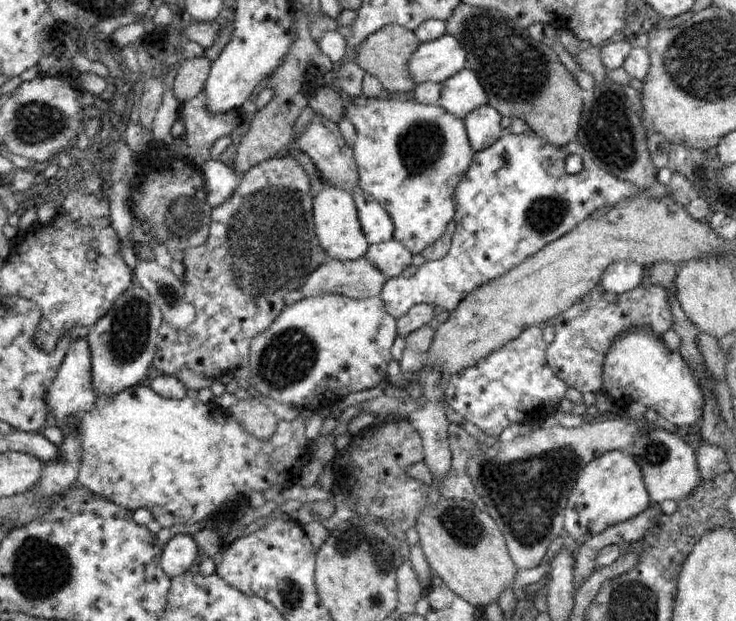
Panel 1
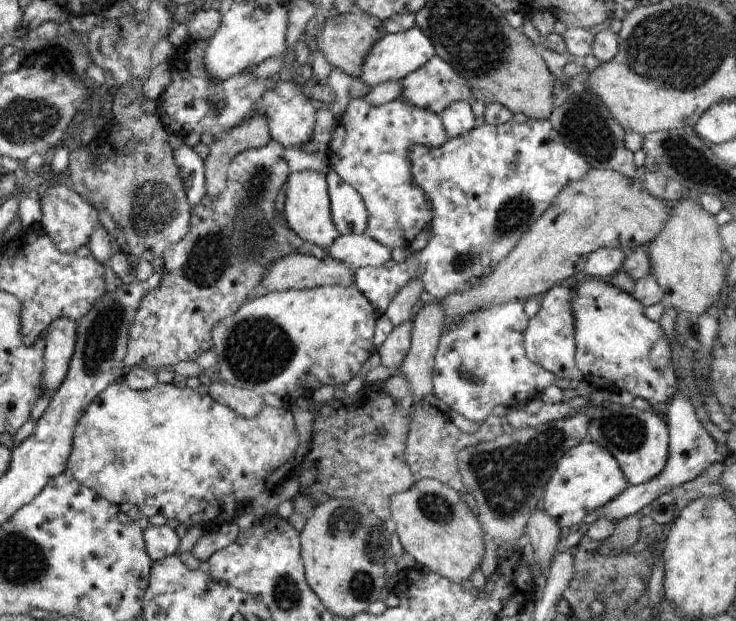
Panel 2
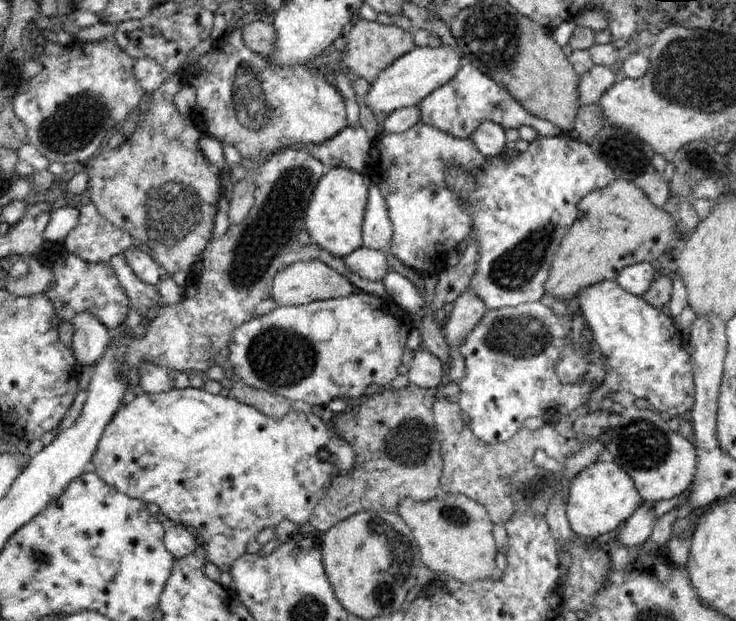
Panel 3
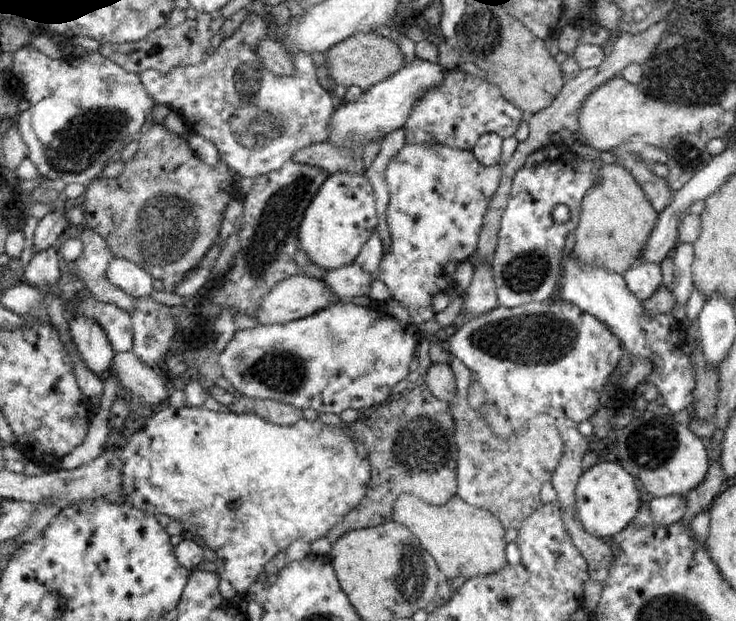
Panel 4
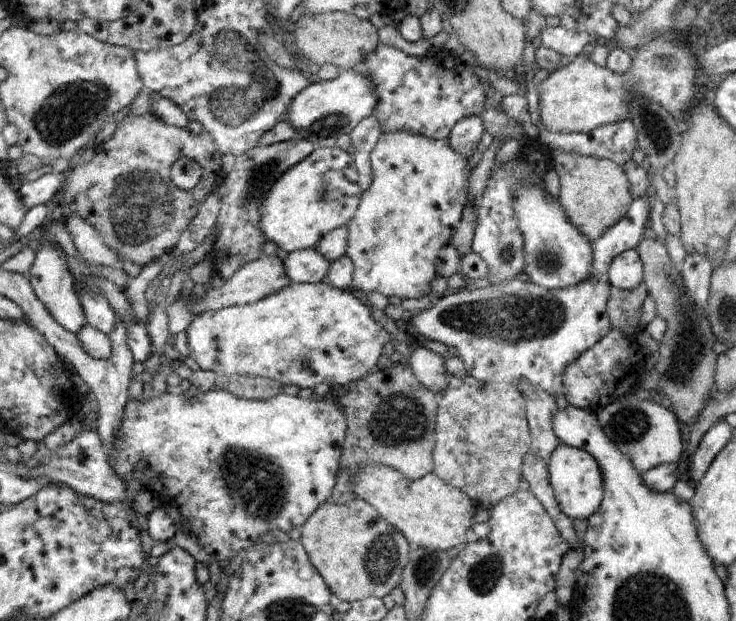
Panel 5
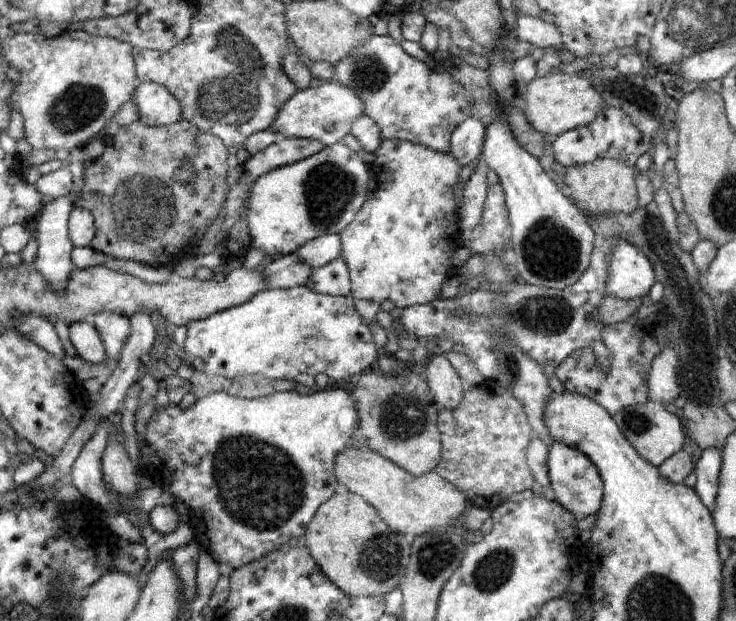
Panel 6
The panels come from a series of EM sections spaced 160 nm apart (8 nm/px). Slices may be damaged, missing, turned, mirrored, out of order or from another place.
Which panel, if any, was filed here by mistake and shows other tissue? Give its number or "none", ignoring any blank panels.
none

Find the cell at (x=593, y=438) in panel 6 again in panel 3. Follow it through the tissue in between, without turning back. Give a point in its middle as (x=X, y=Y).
(x=647, y=612)

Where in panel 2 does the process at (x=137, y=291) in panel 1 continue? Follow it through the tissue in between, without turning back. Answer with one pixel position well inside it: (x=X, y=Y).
(x=101, y=345)

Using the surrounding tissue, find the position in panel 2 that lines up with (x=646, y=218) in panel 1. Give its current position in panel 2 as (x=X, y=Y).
(x=620, y=203)

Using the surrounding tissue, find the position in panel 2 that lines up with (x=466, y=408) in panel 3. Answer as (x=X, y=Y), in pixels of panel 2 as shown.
(x=444, y=395)

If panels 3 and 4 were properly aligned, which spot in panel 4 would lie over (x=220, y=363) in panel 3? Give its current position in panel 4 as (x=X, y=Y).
(x=224, y=378)

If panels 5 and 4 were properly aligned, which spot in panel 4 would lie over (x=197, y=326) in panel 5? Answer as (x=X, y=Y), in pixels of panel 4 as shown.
(x=224, y=348)

